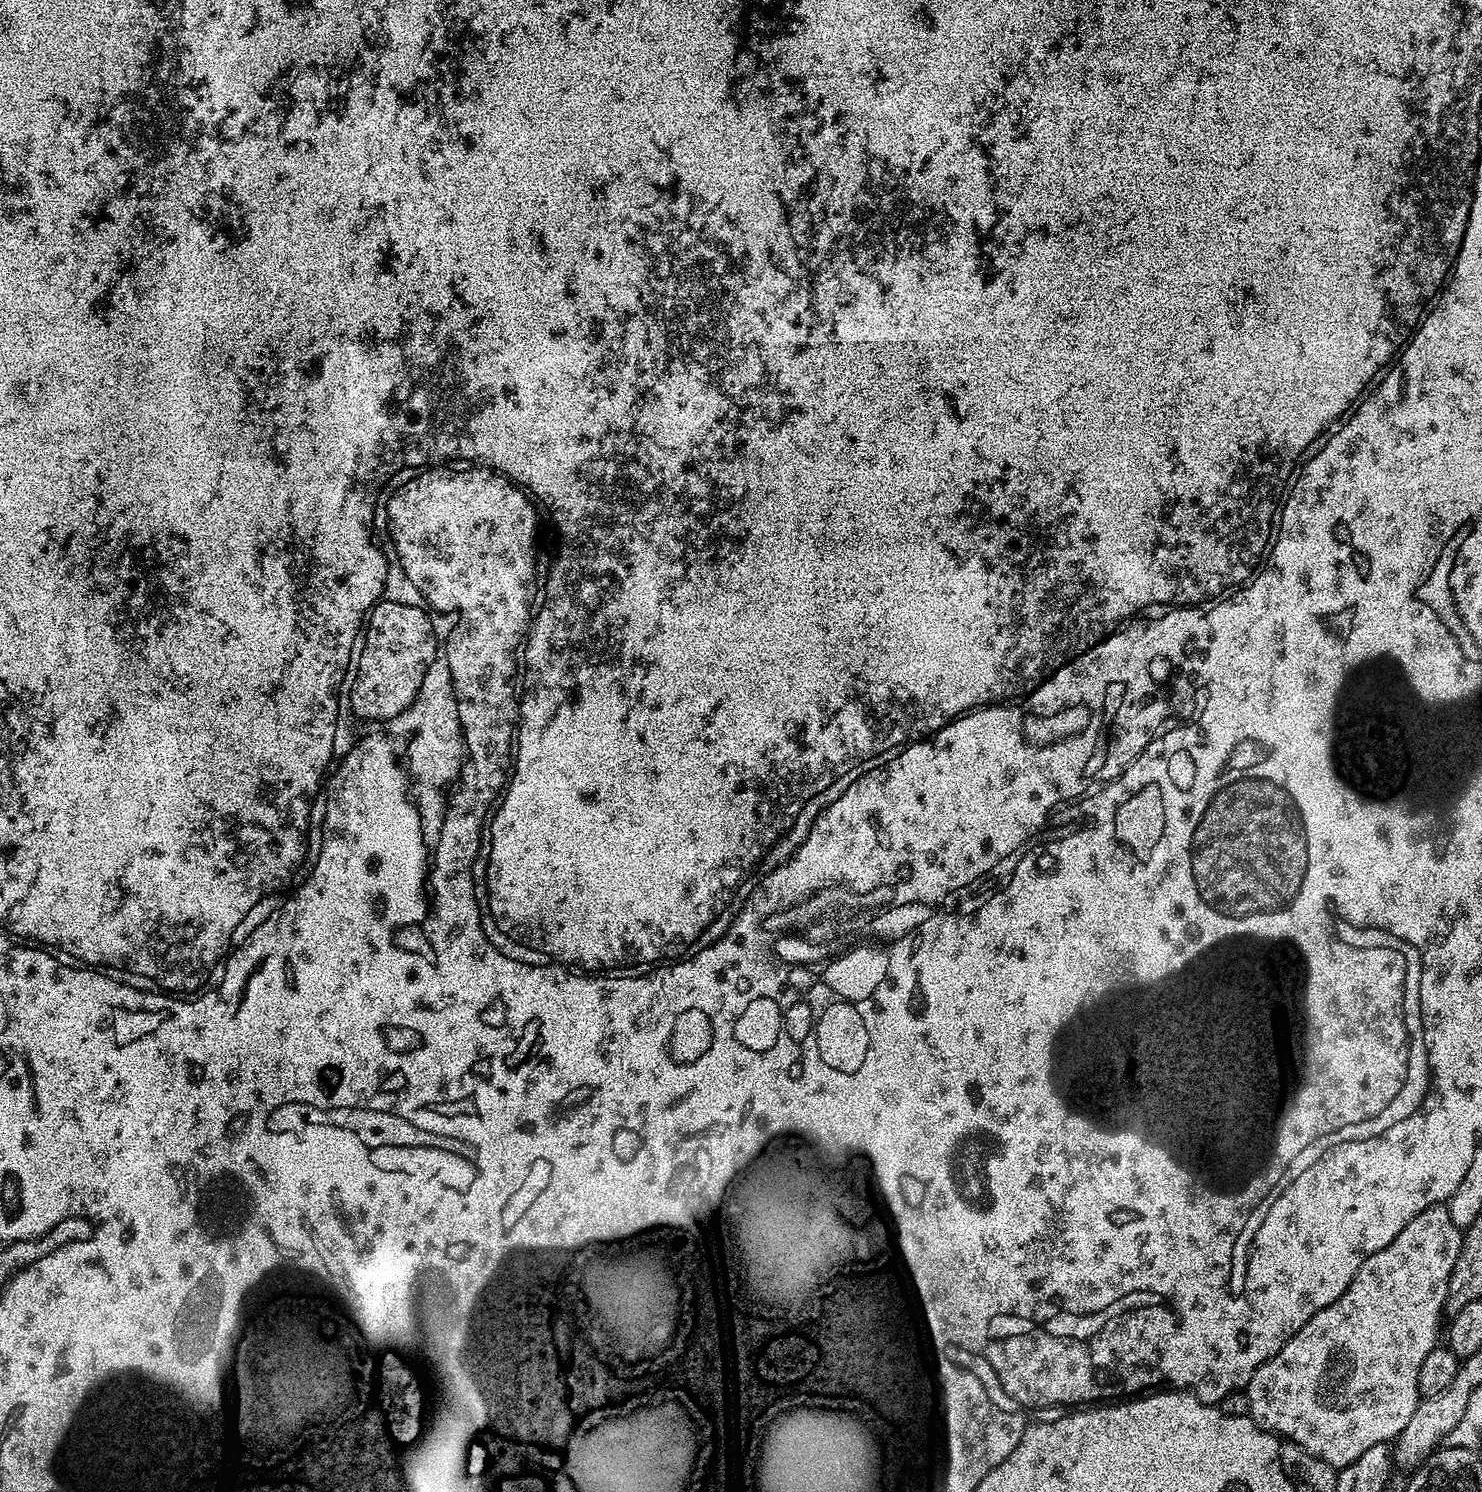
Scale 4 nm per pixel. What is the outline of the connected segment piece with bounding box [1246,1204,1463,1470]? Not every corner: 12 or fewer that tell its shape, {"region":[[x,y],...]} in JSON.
{"region":[[1444,1204],[1366,1258],[1246,1389],[1337,1470],[1395,1441],[1441,1339]]}

